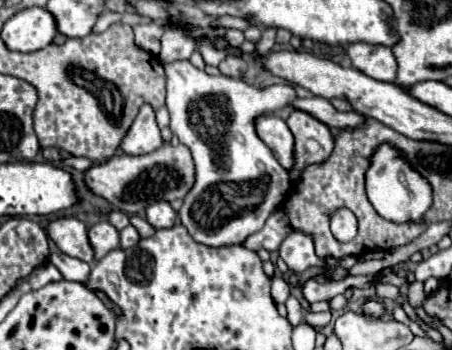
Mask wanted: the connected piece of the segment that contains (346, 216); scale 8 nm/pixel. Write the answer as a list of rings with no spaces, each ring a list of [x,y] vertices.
[[[349,209],[333,211],[329,225],[331,225],[331,233],[337,241],[351,241],[357,235],[357,219]]]

